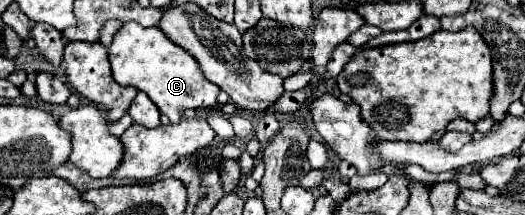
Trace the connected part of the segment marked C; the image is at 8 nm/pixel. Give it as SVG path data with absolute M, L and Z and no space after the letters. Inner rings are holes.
M123 23L109 47L109 61L113 79L119 85L131 85L147 93L147 97L157 105L161 113L169 117L171 123L177 123L185 109L207 109L217 103L219 87L205 79L199 63L179 45L171 43L159 27L145 29L139 23Z

